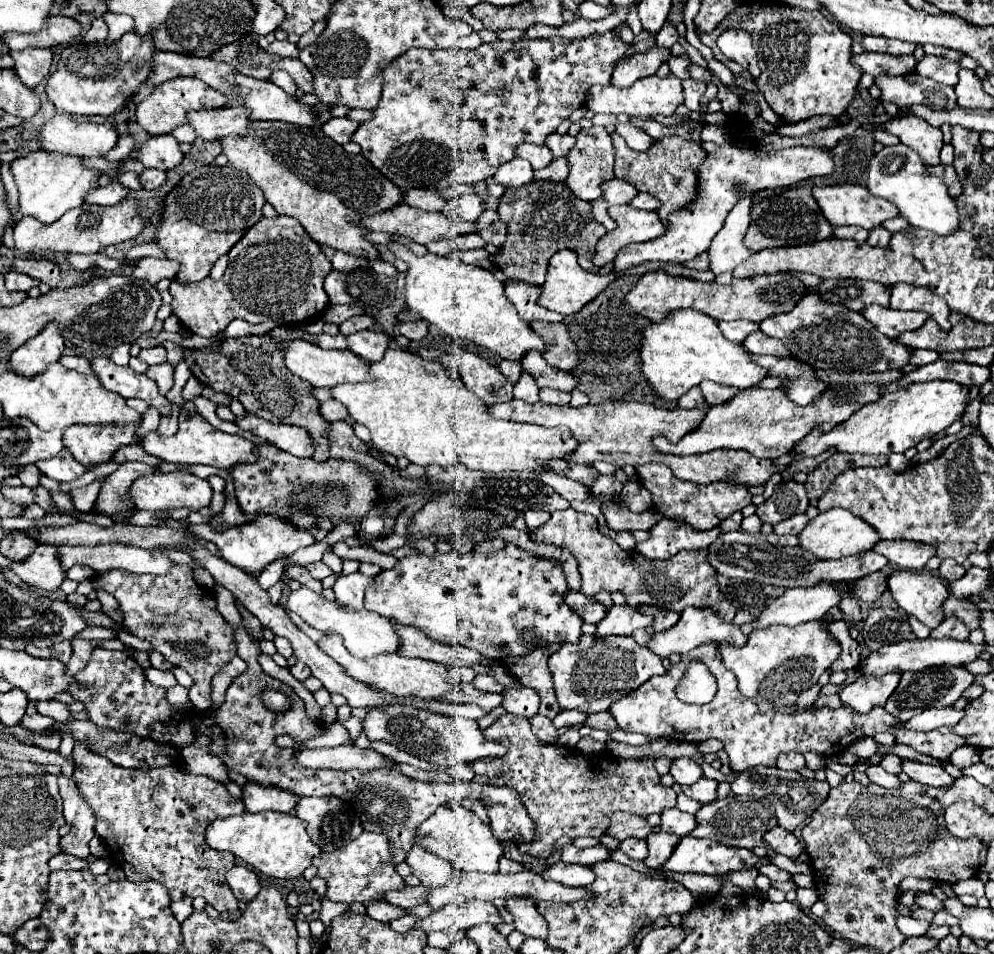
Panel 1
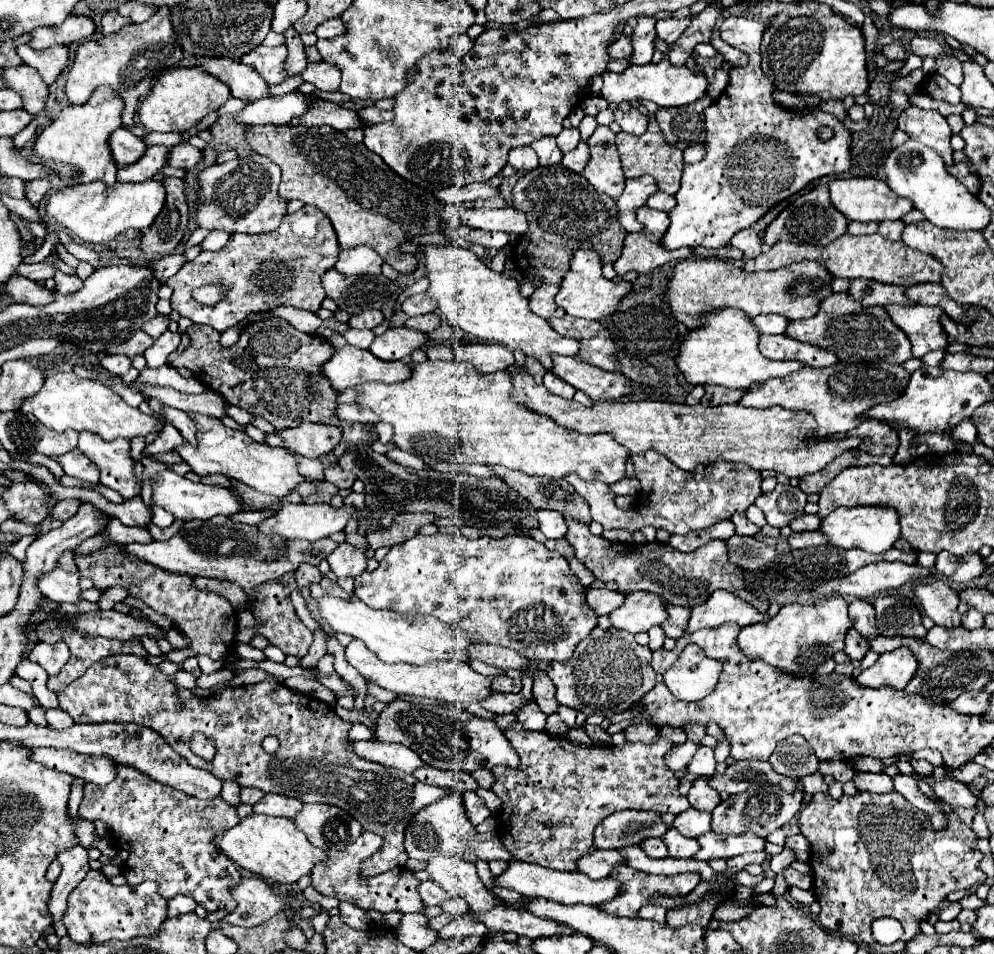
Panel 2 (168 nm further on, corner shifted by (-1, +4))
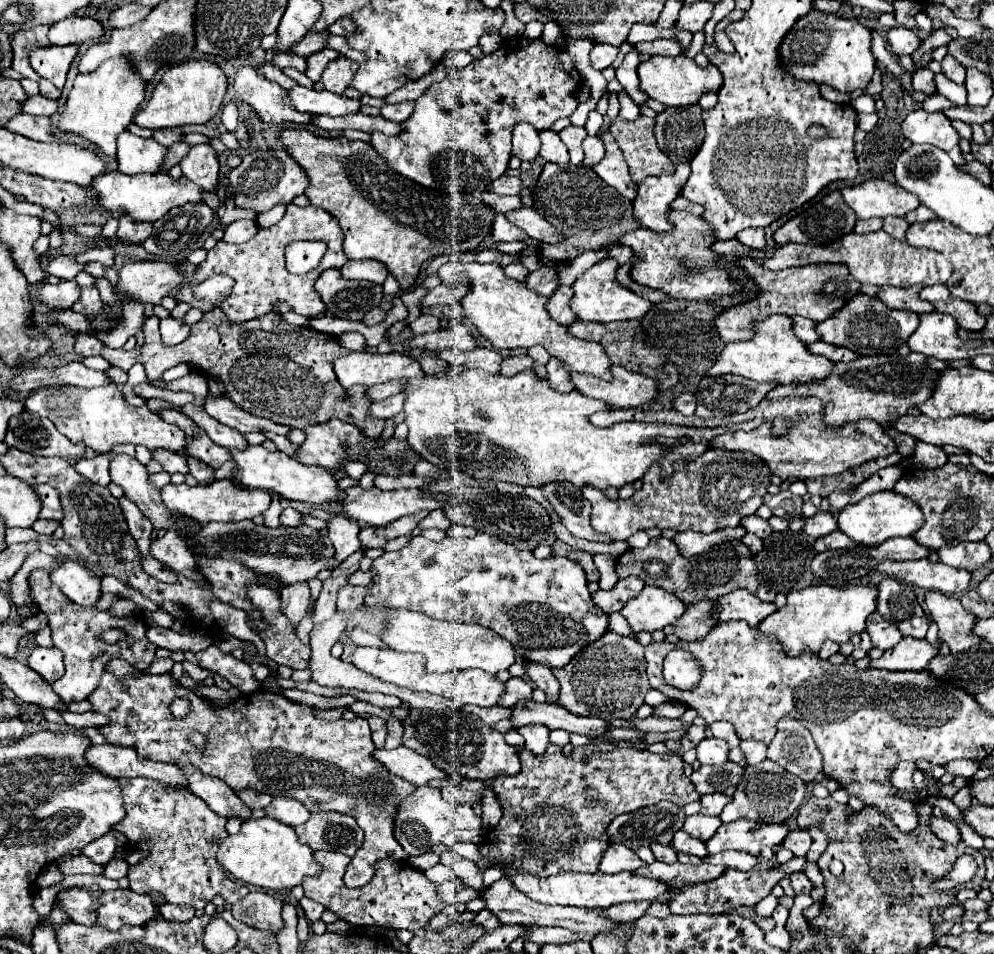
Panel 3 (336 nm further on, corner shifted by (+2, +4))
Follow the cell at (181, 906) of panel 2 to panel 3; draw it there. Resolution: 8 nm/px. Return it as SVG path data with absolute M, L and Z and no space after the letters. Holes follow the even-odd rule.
M161 904L159 914L165 920L191 920L195 916L195 908L187 906L177 906L177 904Z

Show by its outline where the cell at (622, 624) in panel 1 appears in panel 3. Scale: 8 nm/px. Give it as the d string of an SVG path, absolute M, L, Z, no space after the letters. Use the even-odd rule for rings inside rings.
M645 586L639 596L629 600L621 614L627 618L631 632L655 632L679 620L685 604L671 592L657 586Z

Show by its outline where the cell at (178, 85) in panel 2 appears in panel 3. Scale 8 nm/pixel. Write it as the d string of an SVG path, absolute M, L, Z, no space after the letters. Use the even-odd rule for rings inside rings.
M187 60L183 64L171 66L157 82L151 100L145 104L143 110L137 112L135 124L149 130L205 124L221 110L225 90L227 90L227 78L223 70L211 60Z

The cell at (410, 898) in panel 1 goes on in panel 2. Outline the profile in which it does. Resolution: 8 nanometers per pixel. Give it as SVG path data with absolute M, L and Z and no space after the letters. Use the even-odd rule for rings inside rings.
M434 880L422 882L420 888L418 888L418 892L420 892L420 898L422 898L422 902L424 902L426 906L442 904L442 902L446 902L446 900L450 898L450 896L446 894L446 890L444 890L440 884L436 884Z

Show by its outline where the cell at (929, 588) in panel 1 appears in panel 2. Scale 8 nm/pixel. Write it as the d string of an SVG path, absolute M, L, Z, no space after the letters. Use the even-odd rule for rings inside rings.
M930 580L916 584L916 596L922 604L922 610L928 618L932 618L938 626L956 628L962 624L958 614L958 592L950 588L944 580Z

